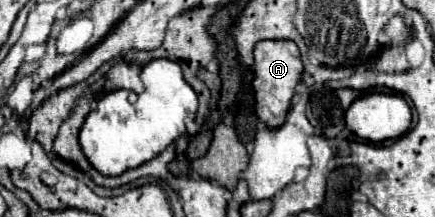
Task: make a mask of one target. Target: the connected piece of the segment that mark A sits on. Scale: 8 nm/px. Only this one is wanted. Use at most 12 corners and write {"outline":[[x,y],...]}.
{"outline":[[293,41],[255,45],[255,113],[287,119],[303,65]]}

